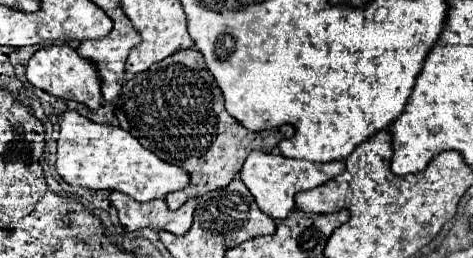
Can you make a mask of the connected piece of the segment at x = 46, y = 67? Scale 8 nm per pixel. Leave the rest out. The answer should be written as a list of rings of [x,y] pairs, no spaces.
[[[55,44],[49,48],[37,50],[27,64],[27,80],[33,86],[37,86],[57,98],[83,102],[91,110],[97,110],[101,106],[101,80],[99,80],[97,66],[89,58],[83,58],[75,48],[71,48],[67,44]]]

